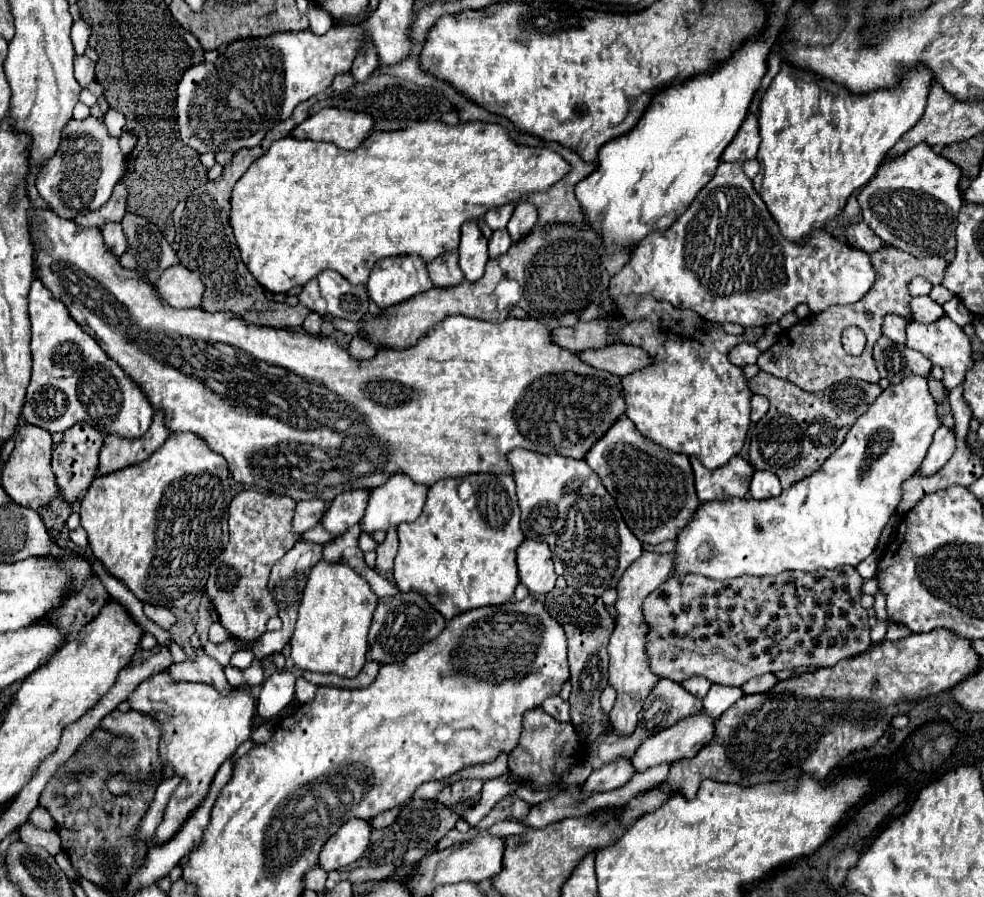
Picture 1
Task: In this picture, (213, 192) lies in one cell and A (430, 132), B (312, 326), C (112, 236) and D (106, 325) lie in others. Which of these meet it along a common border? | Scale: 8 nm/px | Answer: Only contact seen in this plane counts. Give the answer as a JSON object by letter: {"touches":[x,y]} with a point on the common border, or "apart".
{"A":{"touches":[230,221]},"B":{"touches":[305,318]},"C":"apart","D":{"touches":[244,319]}}

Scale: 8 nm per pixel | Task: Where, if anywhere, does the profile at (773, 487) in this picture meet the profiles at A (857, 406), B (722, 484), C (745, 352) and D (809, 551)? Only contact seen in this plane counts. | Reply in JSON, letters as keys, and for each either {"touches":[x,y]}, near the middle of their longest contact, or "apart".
{"A":{"touches":[773,473]},"B":{"touches":[749,483]},"C":"apart","D":{"touches":[765,499]}}

